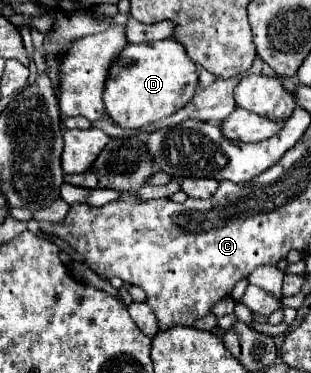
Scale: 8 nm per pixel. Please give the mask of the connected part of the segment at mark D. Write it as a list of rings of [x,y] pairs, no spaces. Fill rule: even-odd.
[[[174,39],[126,45],[112,61],[104,85],[104,109],[118,127],[138,129],[174,115],[192,101],[198,85],[196,65]]]

